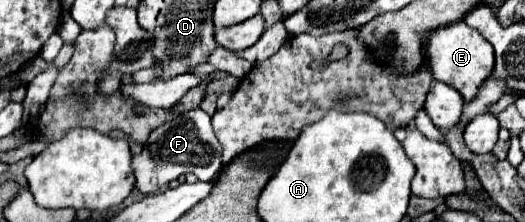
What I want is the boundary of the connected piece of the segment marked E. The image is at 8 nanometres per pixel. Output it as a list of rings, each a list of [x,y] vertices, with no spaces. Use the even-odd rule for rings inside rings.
[[[462,21],[430,31],[424,43],[424,55],[434,79],[454,87],[464,99],[472,99],[476,95],[478,87],[482,85],[482,79],[486,79],[494,67],[492,45],[476,29],[466,27],[466,23]]]

